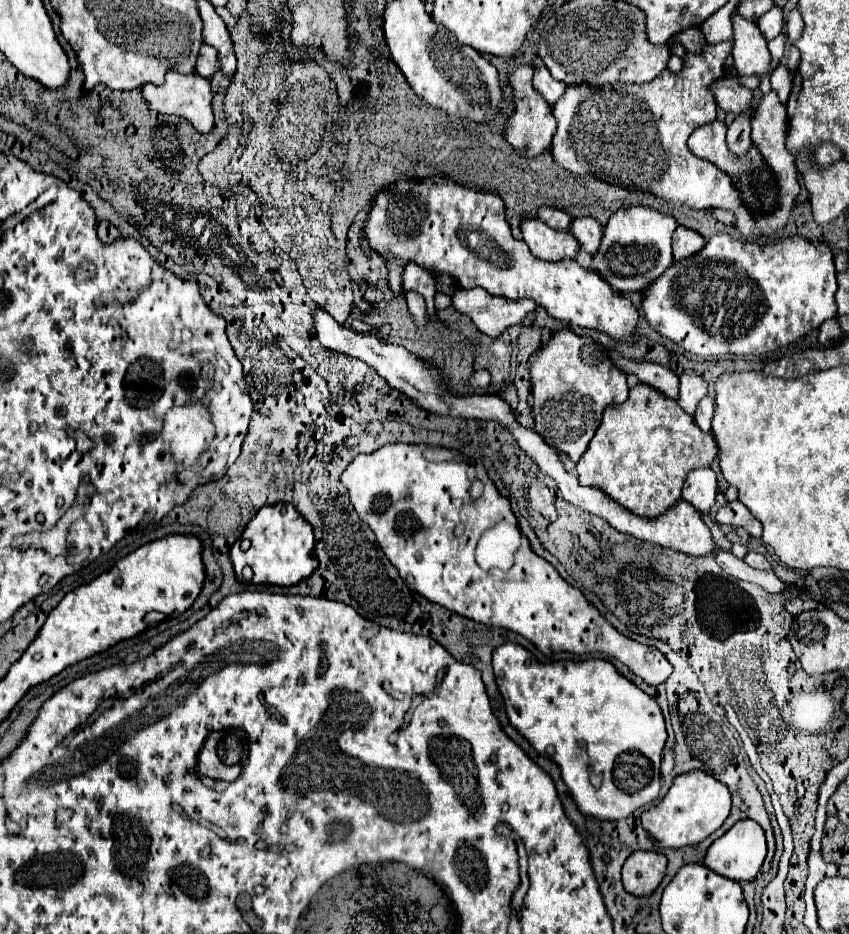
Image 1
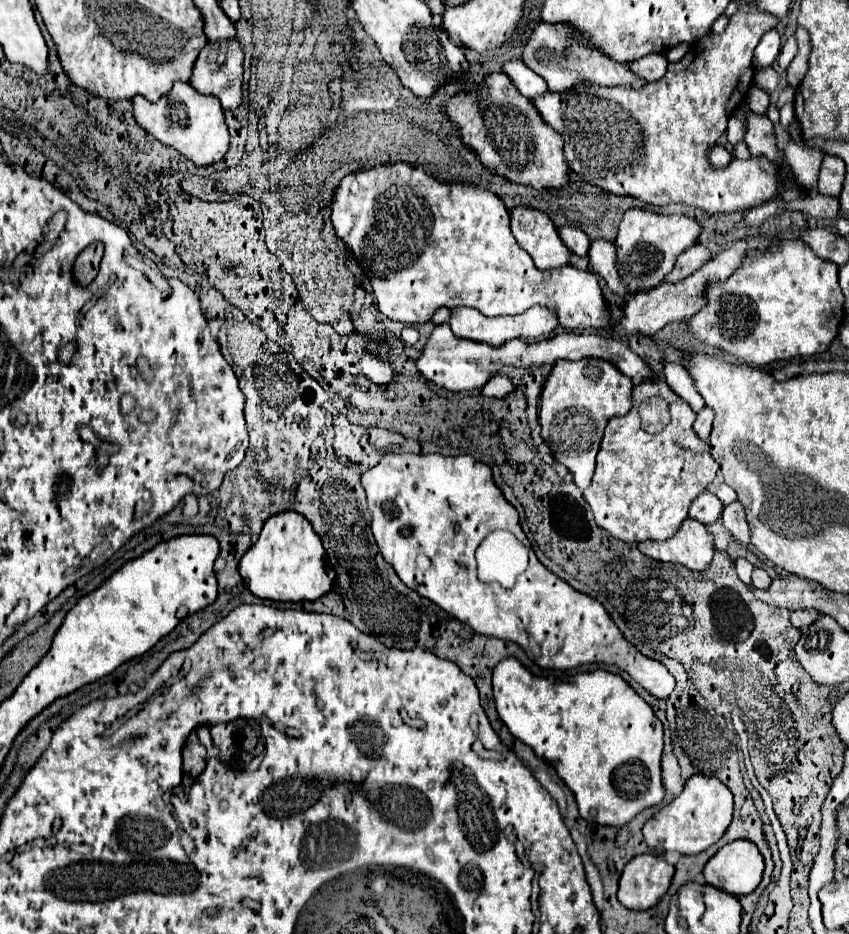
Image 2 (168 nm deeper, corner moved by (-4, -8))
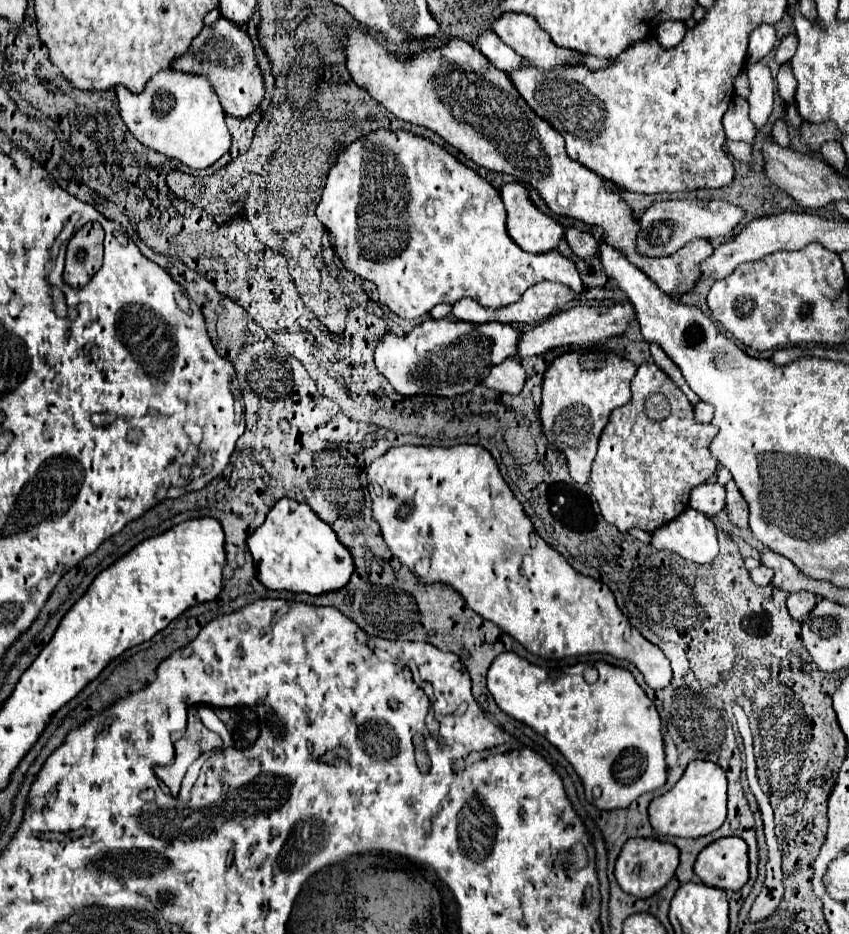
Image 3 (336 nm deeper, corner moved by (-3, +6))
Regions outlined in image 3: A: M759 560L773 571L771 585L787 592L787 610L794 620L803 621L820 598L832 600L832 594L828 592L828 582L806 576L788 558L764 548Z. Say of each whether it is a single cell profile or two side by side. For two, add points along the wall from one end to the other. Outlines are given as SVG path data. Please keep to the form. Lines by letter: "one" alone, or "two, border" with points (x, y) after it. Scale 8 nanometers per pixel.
A: two, border (787, 593), (807, 590), (819, 598)

